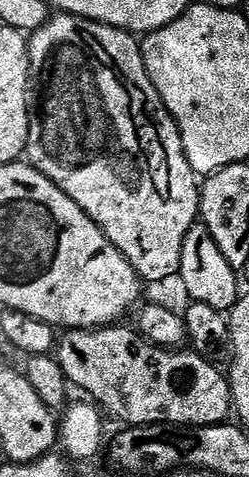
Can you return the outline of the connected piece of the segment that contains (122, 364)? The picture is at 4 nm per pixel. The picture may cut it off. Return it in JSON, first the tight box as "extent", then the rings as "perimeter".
{"extent":[53,327,233,427],"perimeter":[[[96,327],[93,329],[68,329],[58,338],[57,344],[53,350],[53,356],[61,363],[61,371],[65,371],[68,382],[75,385],[83,393],[88,393],[90,400],[94,402],[100,410],[112,413],[115,417],[127,421],[128,426],[138,427],[140,425],[182,425],[184,427],[194,427],[196,425],[221,425],[228,420],[227,416],[232,416],[233,402],[231,400],[231,383],[226,372],[223,373],[218,364],[214,361],[208,361],[200,353],[188,351],[186,348],[163,349],[160,345],[155,345],[152,341],[146,341],[144,337],[134,328],[119,329],[123,327]]]}

